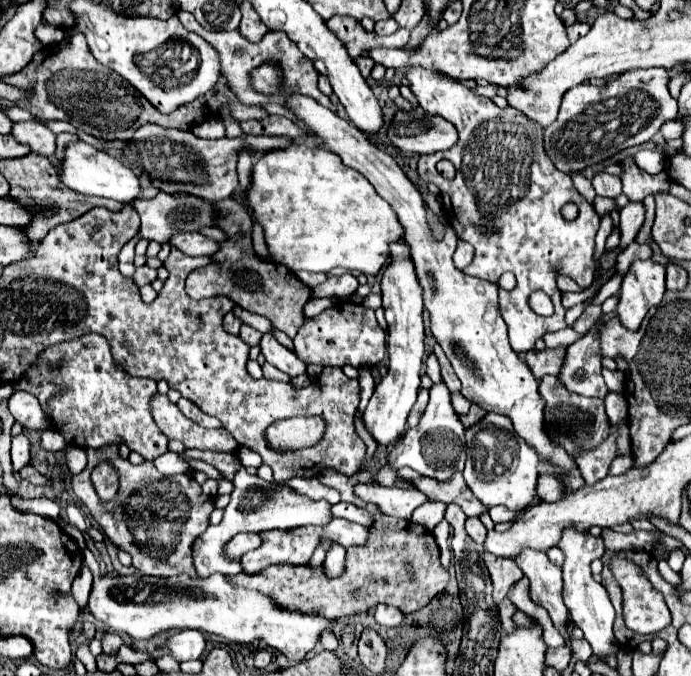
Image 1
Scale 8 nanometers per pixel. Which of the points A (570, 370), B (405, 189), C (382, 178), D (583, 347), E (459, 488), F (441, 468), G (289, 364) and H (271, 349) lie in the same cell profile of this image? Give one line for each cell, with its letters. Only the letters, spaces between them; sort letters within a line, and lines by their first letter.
A D
B C
E
F
G H

